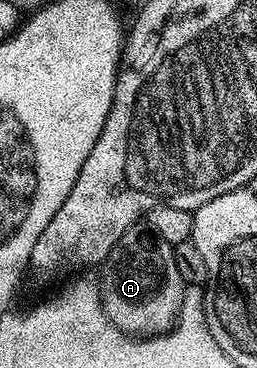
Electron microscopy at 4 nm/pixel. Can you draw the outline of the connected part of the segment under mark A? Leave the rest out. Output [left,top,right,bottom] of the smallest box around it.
[101,224,186,337]

